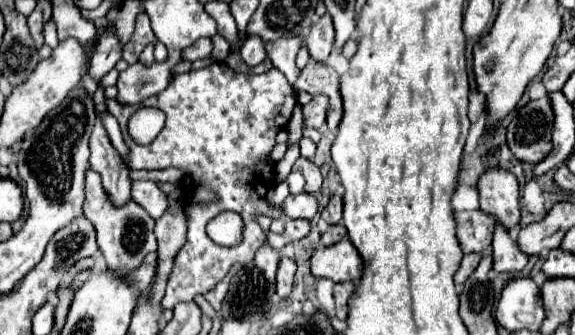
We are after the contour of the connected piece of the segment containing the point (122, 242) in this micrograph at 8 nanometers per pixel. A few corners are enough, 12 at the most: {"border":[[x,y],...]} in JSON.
{"border":[[86,171],[84,215],[110,271],[128,277],[156,251],[154,221],[136,203],[112,207]]}

